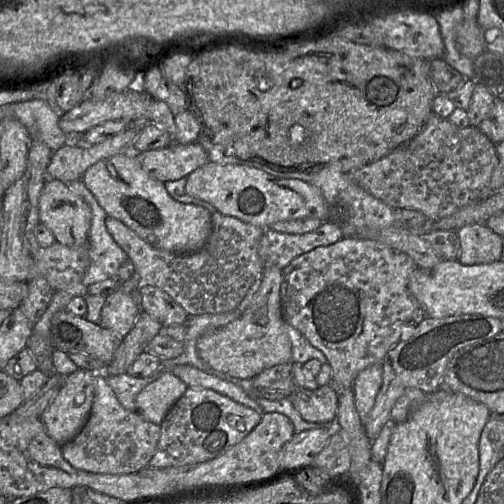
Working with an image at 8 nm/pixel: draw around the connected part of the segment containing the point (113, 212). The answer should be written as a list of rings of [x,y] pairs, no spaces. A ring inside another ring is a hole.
[[[132,151],[99,160],[85,171],[82,179],[108,216],[120,220],[155,248],[191,253],[203,247],[211,233],[211,213],[200,205],[172,198],[162,181],[143,170]]]

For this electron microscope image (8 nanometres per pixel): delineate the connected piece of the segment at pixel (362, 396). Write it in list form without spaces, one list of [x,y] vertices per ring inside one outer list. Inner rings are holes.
[[[372,364],[358,373],[352,389],[355,407],[362,423],[373,408],[376,395],[382,385],[382,364]]]

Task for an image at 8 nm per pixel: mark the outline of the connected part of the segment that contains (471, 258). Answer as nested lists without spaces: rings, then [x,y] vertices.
[[[485,224],[464,226],[457,234],[460,242],[457,261],[461,264],[487,264],[502,259],[503,238]]]

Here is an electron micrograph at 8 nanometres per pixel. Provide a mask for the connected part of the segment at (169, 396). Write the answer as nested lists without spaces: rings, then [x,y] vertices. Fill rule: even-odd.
[[[165,371],[137,395],[137,411],[148,422],[160,426],[187,388],[171,371]]]

